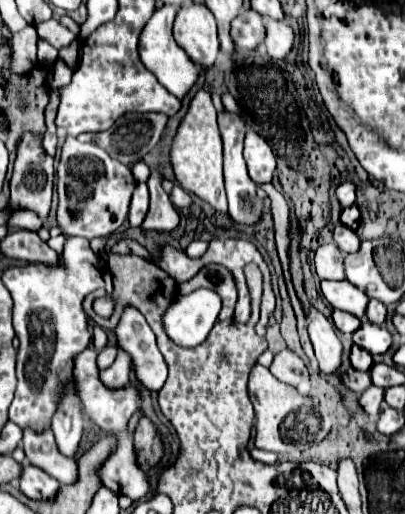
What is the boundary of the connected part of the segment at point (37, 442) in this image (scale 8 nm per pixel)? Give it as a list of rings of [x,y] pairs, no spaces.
[[[26,429],[22,445],[24,445],[26,461],[50,473],[62,485],[74,483],[78,479],[76,459],[62,457],[62,453],[58,453],[58,445],[54,441],[52,429],[44,429],[42,433],[34,433],[34,429]]]

